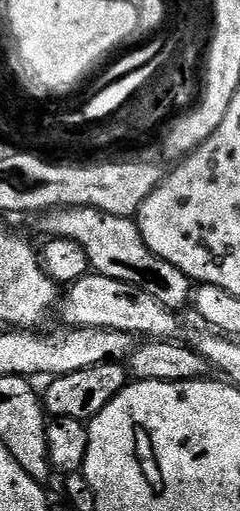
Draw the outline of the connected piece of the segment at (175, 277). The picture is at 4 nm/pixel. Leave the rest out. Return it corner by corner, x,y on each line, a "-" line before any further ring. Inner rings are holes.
52,209
42,221
52,238
60,237
81,243
88,266
98,276
141,287
145,295
153,295
153,299
157,299
157,303
166,309
183,311
186,305
188,308
193,297
193,283
185,271
177,271
173,263
165,263
165,259
149,251
149,243
145,243
138,224
132,218
109,215
96,209

